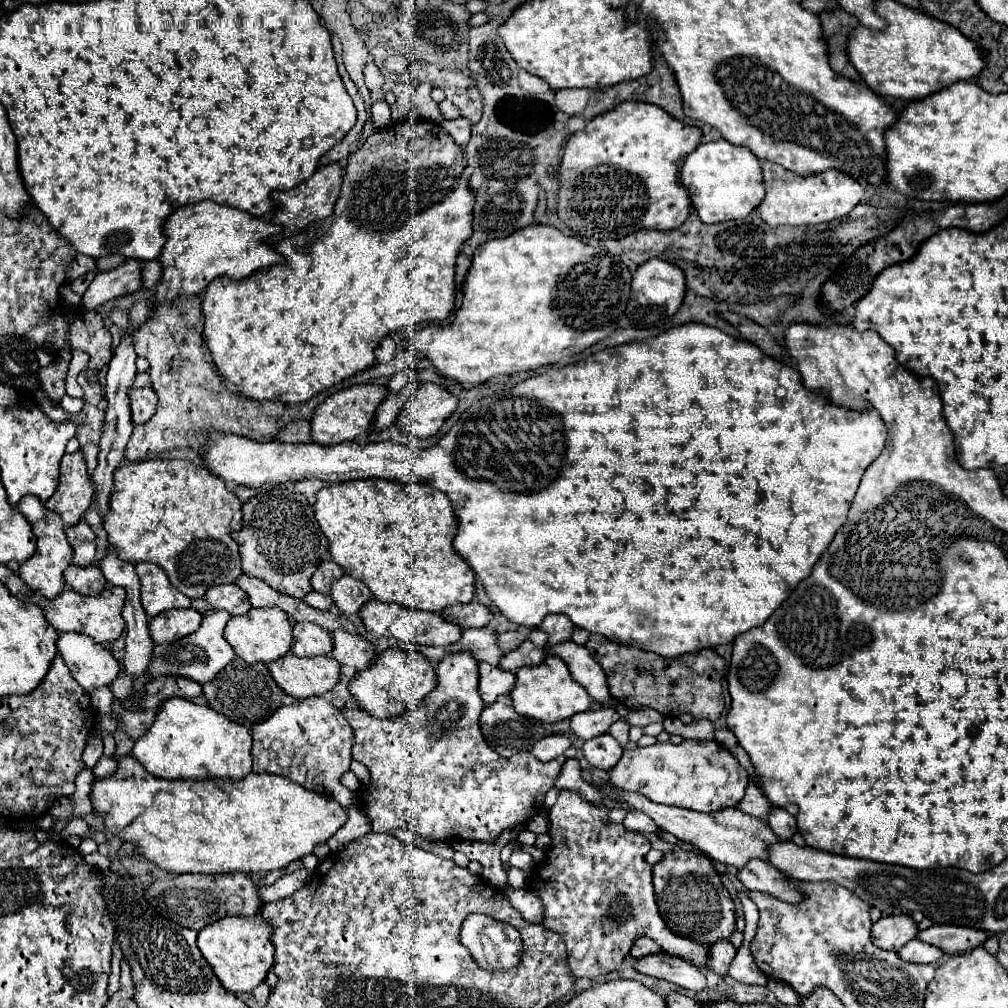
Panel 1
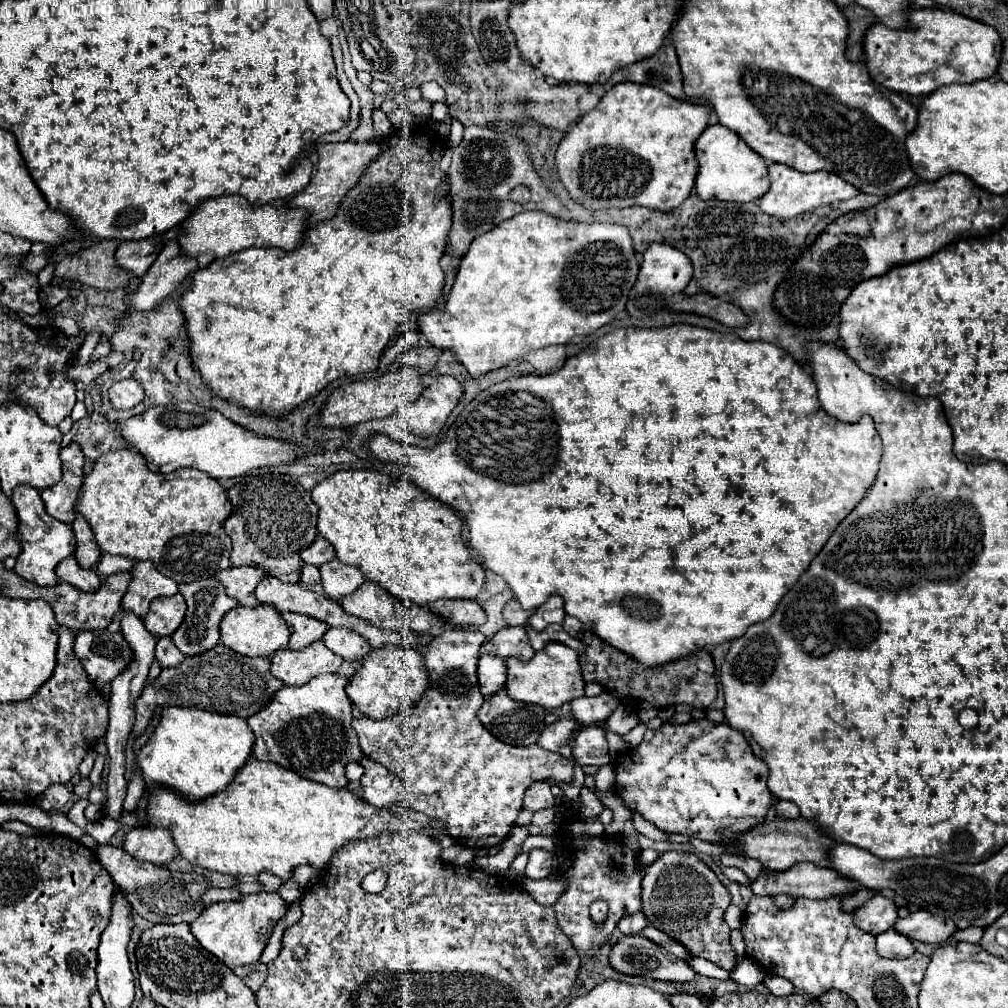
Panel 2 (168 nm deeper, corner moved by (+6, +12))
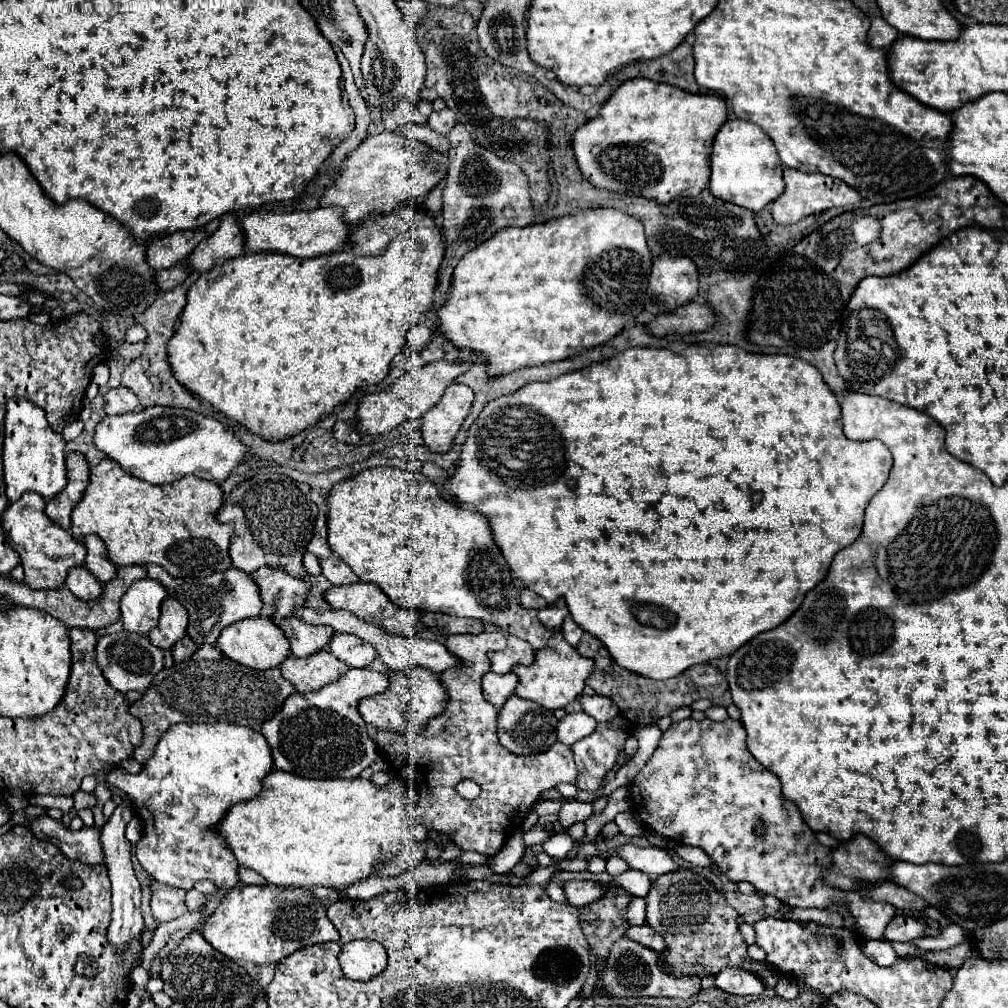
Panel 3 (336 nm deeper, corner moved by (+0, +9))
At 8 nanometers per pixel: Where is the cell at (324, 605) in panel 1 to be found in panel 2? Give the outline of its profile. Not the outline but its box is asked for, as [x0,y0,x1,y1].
[301,565,319,585]

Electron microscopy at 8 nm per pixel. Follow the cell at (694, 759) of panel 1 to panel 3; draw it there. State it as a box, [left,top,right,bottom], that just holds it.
[631,720,897,938]

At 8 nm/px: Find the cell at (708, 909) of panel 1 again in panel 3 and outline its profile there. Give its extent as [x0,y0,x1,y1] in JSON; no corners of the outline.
[647,868,779,988]

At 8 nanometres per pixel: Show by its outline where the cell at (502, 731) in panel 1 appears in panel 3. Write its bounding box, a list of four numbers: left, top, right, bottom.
[497,694,557,754]

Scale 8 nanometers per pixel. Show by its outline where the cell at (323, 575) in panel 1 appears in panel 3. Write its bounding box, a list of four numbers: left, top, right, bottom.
[307,512,331,558]

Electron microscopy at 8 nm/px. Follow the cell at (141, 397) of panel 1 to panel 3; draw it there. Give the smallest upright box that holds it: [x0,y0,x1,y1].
[105,386,139,414]

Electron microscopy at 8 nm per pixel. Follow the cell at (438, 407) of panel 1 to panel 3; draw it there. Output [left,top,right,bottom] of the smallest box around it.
[423,384,473,452]

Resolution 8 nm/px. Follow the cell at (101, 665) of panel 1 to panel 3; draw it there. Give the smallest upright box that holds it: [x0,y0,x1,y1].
[95,632,163,692]

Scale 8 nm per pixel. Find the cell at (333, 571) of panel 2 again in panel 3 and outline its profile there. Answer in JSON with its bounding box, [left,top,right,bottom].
[319,556,359,586]

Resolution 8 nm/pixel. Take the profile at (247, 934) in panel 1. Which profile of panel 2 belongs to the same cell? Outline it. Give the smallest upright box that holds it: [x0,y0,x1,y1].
[191,893,289,969]

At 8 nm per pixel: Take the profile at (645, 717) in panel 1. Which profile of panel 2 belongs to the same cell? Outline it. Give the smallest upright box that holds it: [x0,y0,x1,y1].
[571,693,619,725]

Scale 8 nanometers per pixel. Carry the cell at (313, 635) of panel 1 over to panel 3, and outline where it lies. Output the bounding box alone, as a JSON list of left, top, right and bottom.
[273,616,333,658]

